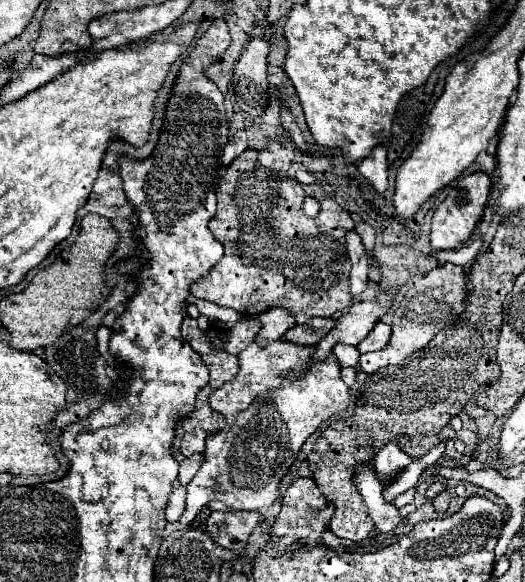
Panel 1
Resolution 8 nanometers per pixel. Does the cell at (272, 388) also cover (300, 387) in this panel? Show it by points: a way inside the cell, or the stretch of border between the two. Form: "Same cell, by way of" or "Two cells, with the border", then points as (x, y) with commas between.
Same cell, by way of (272, 391)

